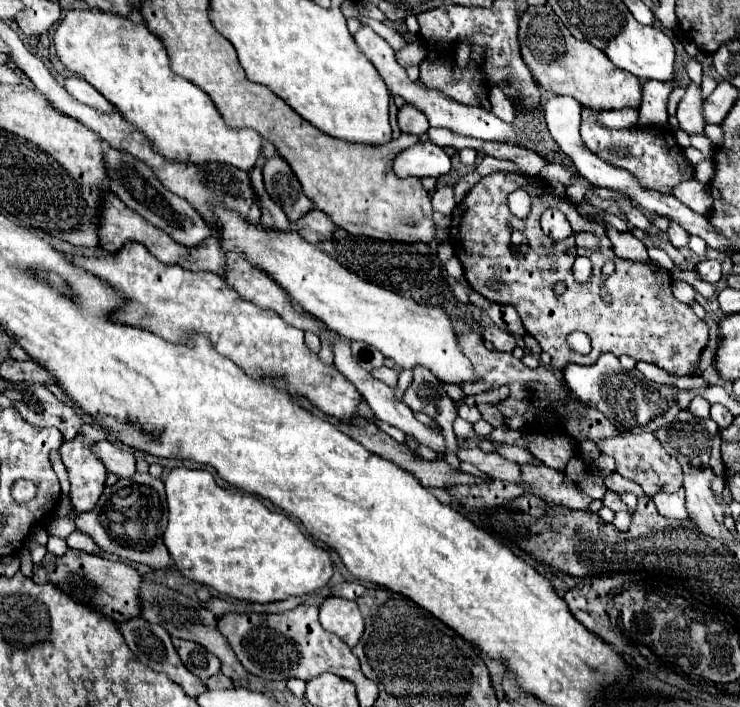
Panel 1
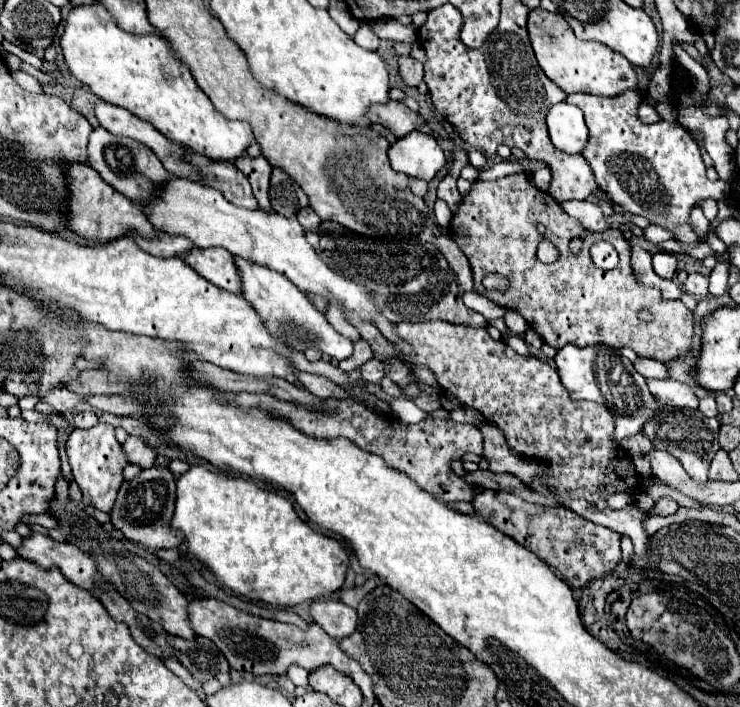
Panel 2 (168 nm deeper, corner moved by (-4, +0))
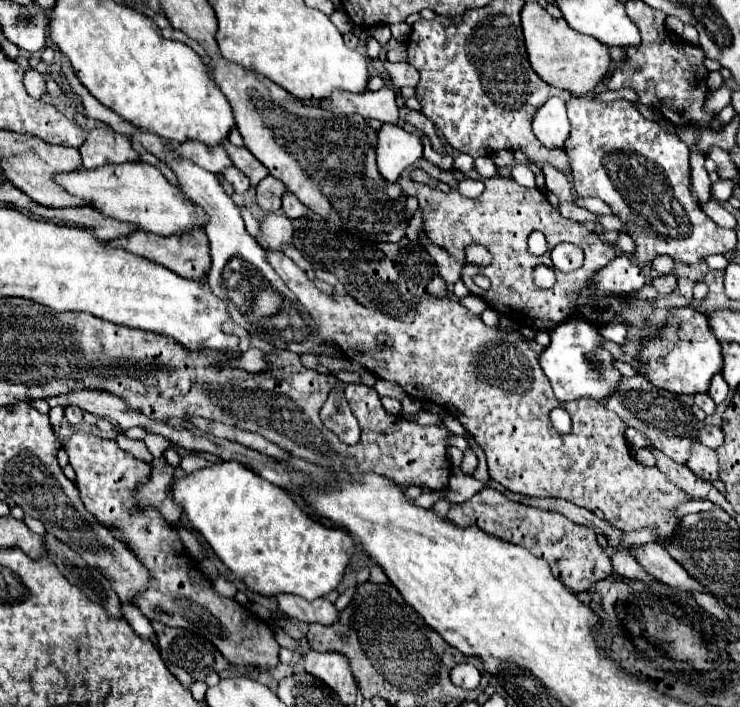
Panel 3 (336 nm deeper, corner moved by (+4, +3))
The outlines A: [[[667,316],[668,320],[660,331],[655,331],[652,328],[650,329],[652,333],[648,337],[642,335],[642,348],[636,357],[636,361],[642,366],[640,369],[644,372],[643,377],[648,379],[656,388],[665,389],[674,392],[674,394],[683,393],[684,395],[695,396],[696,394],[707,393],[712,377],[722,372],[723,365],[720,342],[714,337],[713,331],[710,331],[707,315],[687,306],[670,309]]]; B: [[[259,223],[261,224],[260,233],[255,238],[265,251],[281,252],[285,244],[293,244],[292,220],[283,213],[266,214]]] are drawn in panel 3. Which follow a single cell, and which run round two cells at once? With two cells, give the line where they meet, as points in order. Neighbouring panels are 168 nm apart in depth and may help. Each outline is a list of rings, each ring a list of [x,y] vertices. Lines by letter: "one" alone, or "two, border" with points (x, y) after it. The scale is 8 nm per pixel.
A: one
B: one

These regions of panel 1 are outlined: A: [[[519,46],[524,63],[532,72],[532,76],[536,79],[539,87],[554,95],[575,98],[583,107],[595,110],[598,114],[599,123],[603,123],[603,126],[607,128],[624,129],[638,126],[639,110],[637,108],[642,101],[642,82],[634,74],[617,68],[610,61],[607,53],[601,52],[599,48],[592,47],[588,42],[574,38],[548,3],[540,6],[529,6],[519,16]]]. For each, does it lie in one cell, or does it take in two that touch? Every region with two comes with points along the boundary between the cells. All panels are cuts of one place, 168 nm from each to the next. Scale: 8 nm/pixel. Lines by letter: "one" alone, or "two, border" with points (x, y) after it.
A: two, border (636, 108), (626, 106), (620, 109), (603, 109), (598, 114)

